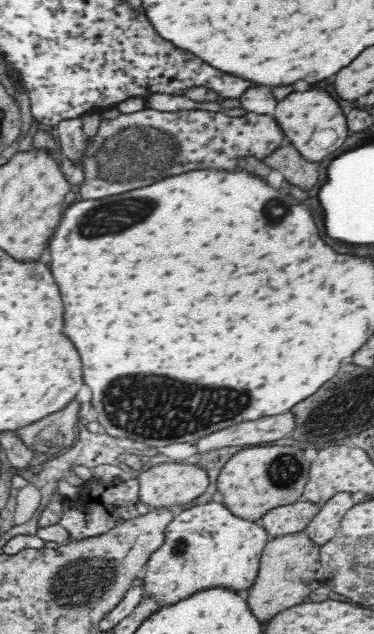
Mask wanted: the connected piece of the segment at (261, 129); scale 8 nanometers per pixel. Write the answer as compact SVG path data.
M150 107L133 113L121 112L115 118L102 118L97 133L87 139L83 157L76 162L84 174L83 182L78 184L79 195L84 200L104 199L158 183L158 180L169 175L206 169L225 172L245 170L255 178L266 180L272 169L265 164L265 159L285 144L287 139L283 130L274 116L270 115L248 112L243 117L230 117L223 112L215 113L203 109L159 111Z

